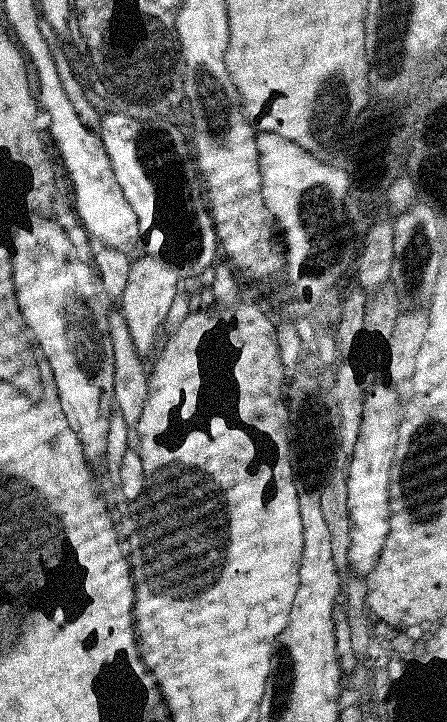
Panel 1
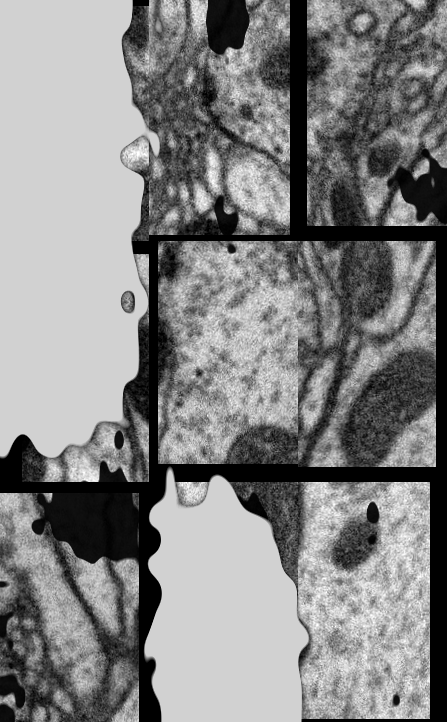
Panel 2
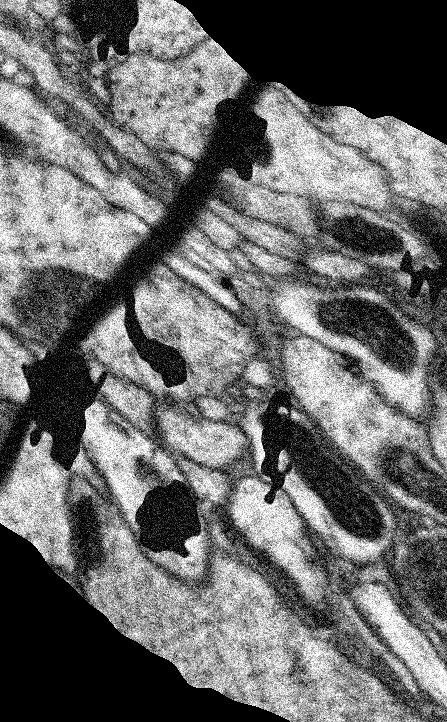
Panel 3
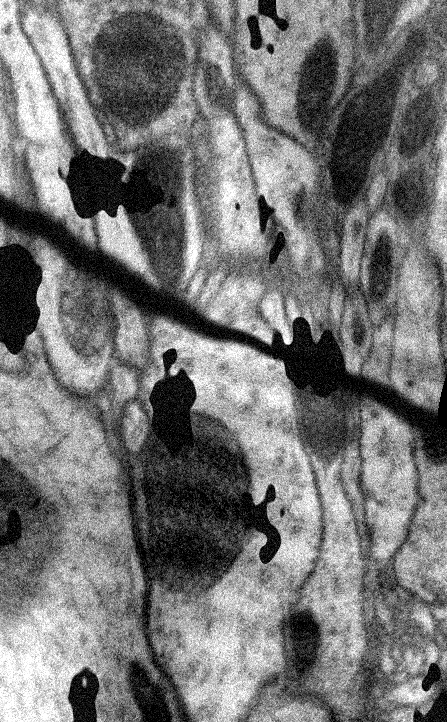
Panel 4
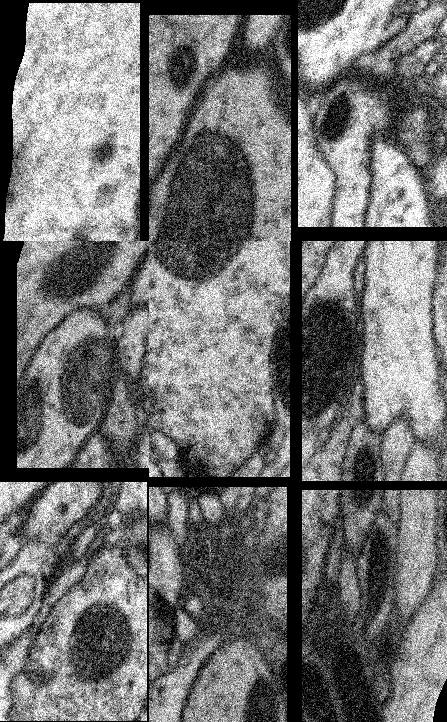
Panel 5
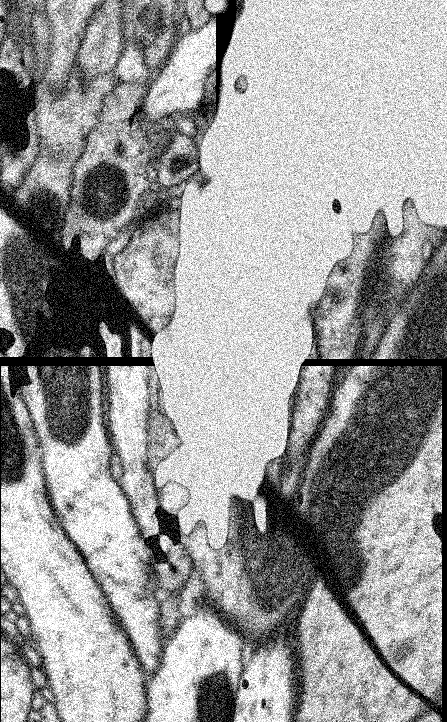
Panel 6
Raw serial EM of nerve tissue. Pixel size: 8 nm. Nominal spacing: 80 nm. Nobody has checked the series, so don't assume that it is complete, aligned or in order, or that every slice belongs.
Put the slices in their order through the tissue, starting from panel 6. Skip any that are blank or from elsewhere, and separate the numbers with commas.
6, 2, 5, 4, 1, 3

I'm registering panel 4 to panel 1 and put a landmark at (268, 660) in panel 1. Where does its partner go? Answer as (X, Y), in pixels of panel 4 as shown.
(284, 641)

